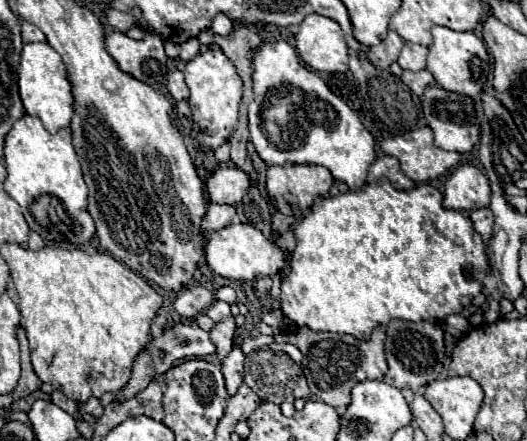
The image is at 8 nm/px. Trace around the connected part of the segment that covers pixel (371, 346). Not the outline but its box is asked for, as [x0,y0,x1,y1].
[275,327,387,409]

